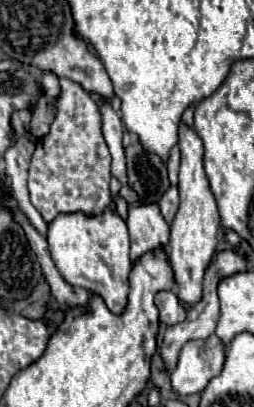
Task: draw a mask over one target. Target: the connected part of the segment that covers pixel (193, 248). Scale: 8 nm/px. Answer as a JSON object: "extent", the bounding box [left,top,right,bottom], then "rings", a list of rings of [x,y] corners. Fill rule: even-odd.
{"extent":[167,122,219,304],"rings":[[[185,122],[179,126],[179,148],[181,148],[181,168],[179,168],[179,196],[181,204],[171,222],[171,236],[167,244],[167,254],[175,272],[177,296],[187,304],[201,300],[201,282],[207,264],[211,262],[217,242],[219,242],[219,212],[209,192],[209,182],[203,170],[203,142],[193,128]]]}

